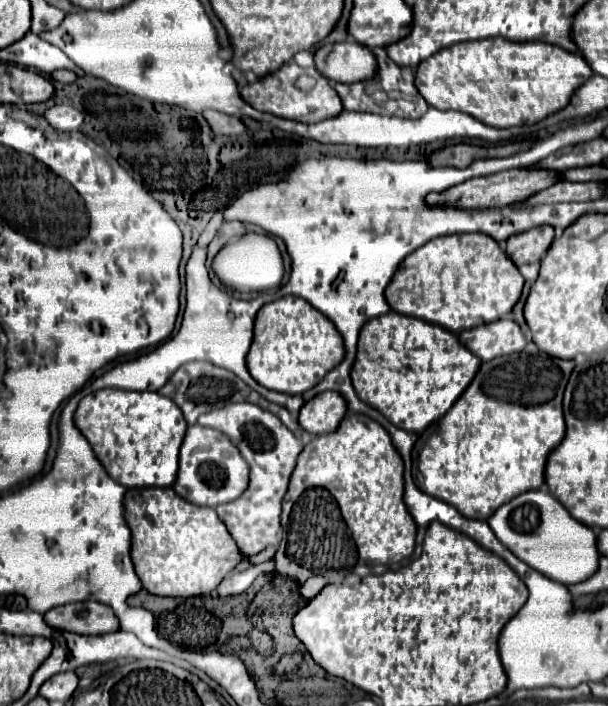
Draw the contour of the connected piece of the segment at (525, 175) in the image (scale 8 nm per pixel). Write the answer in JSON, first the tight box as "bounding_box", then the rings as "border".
{"bounding_box":[426,167,558,207],"border":[[[538,167],[510,169],[510,171],[486,175],[486,177],[468,179],[452,189],[448,189],[442,195],[430,193],[426,197],[426,201],[432,205],[434,203],[450,203],[450,205],[458,205],[458,207],[508,207],[514,203],[522,203],[522,199],[530,199],[530,195],[534,195],[534,191],[544,191],[546,187],[552,187],[554,183],[558,183],[558,171],[538,169]]]}

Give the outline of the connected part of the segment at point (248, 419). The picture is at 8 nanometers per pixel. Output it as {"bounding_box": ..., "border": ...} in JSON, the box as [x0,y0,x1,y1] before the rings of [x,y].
{"bounding_box":[198,403,304,555],"border":[[[254,403],[226,405],[218,411],[200,415],[198,423],[222,431],[250,465],[250,485],[244,495],[232,503],[216,507],[218,517],[228,527],[232,539],[246,555],[256,555],[268,545],[276,545],[276,535],[280,531],[280,505],[288,489],[290,473],[294,471],[296,459],[304,447],[302,441],[290,429],[286,429],[278,417]]]}

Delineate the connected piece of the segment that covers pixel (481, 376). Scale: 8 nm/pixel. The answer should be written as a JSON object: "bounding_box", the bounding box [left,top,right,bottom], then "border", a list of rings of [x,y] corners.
{"bounding_box":[416,351,574,521],"border":[[[526,351],[482,363],[470,387],[460,395],[454,407],[440,421],[432,423],[416,443],[422,489],[446,501],[468,519],[484,521],[510,499],[532,489],[542,489],[546,459],[566,435],[562,395],[572,369],[574,361]]]}

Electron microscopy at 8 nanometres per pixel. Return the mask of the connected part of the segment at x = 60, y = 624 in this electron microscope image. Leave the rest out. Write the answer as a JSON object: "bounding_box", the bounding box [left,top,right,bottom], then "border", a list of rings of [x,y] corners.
{"bounding_box":[44,601,120,635],"border":[[[80,601],[66,607],[54,607],[44,615],[44,619],[54,629],[74,631],[80,635],[104,635],[120,629],[114,611],[98,601]]]}

